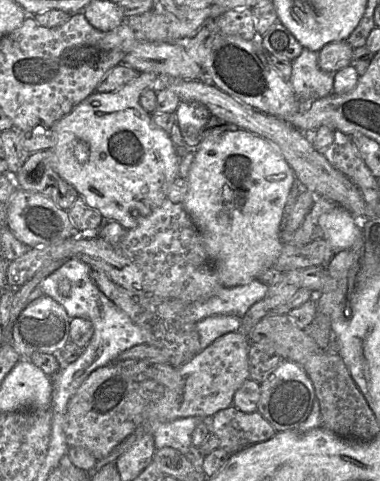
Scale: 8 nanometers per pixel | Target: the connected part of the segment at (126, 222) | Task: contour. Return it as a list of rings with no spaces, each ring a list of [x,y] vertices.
[[[142,72],[139,74],[139,76],[135,80],[133,80],[129,84],[121,87],[120,89],[118,89],[116,91],[113,91],[113,92],[97,92],[97,91],[95,91],[91,95],[89,95],[86,99],[84,99],[79,104],[77,104],[68,114],[66,114],[54,126],[52,126],[50,128],[54,131],[54,133],[56,135],[56,144],[51,149],[49,149],[51,154],[52,154],[52,167],[54,168],[54,170],[58,173],[58,175],[62,179],[64,179],[66,182],[68,182],[70,185],[72,185],[77,190],[79,195],[85,199],[85,201],[87,202],[87,204],[90,207],[98,210],[101,213],[102,217],[106,221],[116,221],[126,230],[131,230],[131,229],[136,228],[147,216],[149,216],[153,211],[155,211],[156,208],[159,207],[167,199],[167,193],[168,193],[169,187],[174,182],[174,180],[178,177],[180,158],[177,156],[177,153],[175,151],[174,145],[172,143],[172,140],[171,140],[169,134],[167,132],[165,132],[163,129],[161,129],[155,125],[155,123],[153,122],[153,119],[152,119],[152,115],[149,114],[148,112],[146,112],[139,103],[140,95],[145,89],[156,89],[156,90],[160,89],[160,88],[158,88],[158,83],[160,82],[160,79],[165,79],[165,78],[160,78],[155,73]]]

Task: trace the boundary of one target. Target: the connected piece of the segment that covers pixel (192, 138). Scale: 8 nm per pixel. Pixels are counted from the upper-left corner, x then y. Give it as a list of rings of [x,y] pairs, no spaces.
[[[180,102],[175,112],[178,127],[184,137],[189,152],[198,148],[205,135],[211,131],[211,127],[225,124],[224,121],[214,116],[208,119],[196,118],[194,115],[196,106],[199,105],[191,102]]]

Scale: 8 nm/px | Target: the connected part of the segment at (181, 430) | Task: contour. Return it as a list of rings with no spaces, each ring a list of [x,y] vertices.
[[[187,417],[171,422],[149,421],[144,432],[154,436],[156,450],[170,447],[186,454],[192,445],[192,433],[201,422],[209,422],[210,418]]]

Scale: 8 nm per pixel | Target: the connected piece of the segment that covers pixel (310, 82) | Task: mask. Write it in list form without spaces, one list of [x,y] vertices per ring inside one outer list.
[[[304,49],[296,59],[291,61],[292,73],[287,81],[290,83],[299,101],[321,99],[332,93],[334,73],[320,69],[317,60],[317,52]]]

